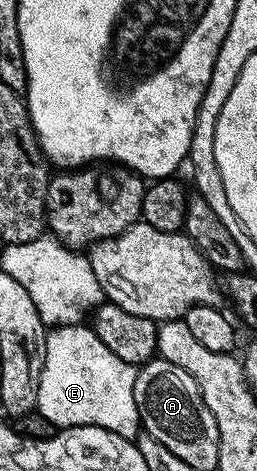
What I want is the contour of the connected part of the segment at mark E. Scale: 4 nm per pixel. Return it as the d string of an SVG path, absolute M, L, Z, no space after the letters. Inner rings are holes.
M85 324L52 327L46 338L45 366L38 384L36 411L57 428L95 425L132 441L141 425L136 408L136 365L113 354Z

